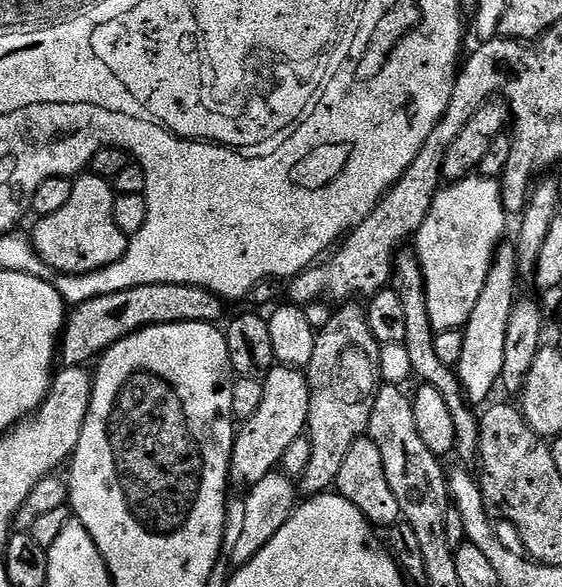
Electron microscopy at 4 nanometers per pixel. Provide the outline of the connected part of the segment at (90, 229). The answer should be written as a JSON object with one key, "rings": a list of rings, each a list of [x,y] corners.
{"rings":[[[81,174],[73,180],[71,199],[55,214],[47,214],[36,221],[31,239],[39,258],[60,275],[82,276],[111,266],[125,256],[129,240],[115,226],[113,198],[115,188],[110,181],[92,174]]]}

